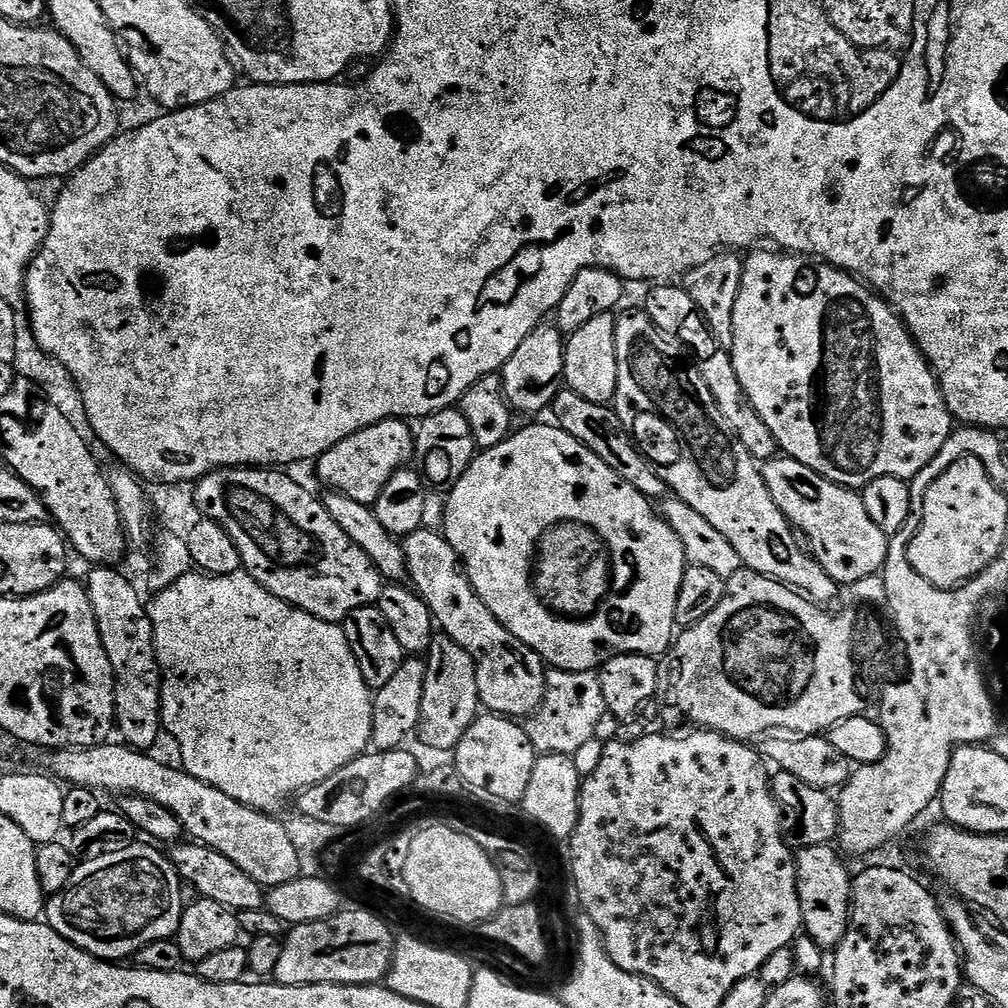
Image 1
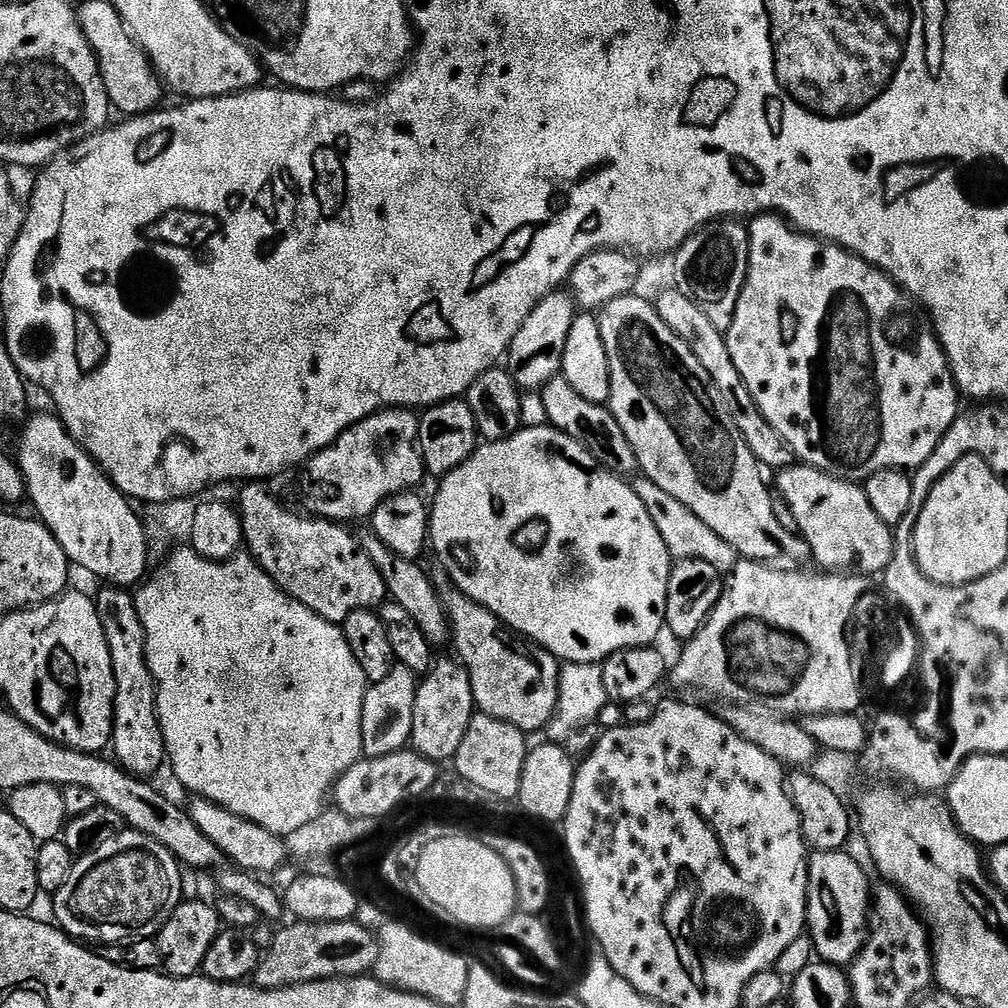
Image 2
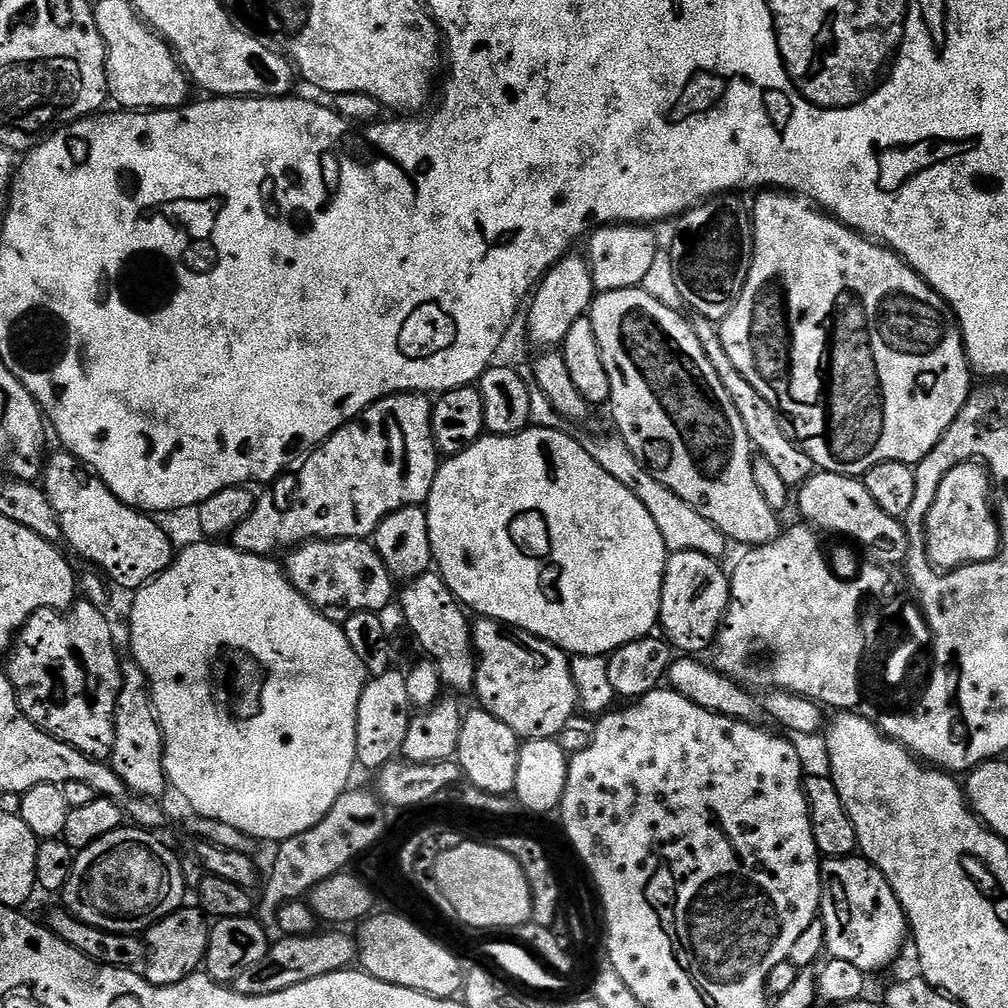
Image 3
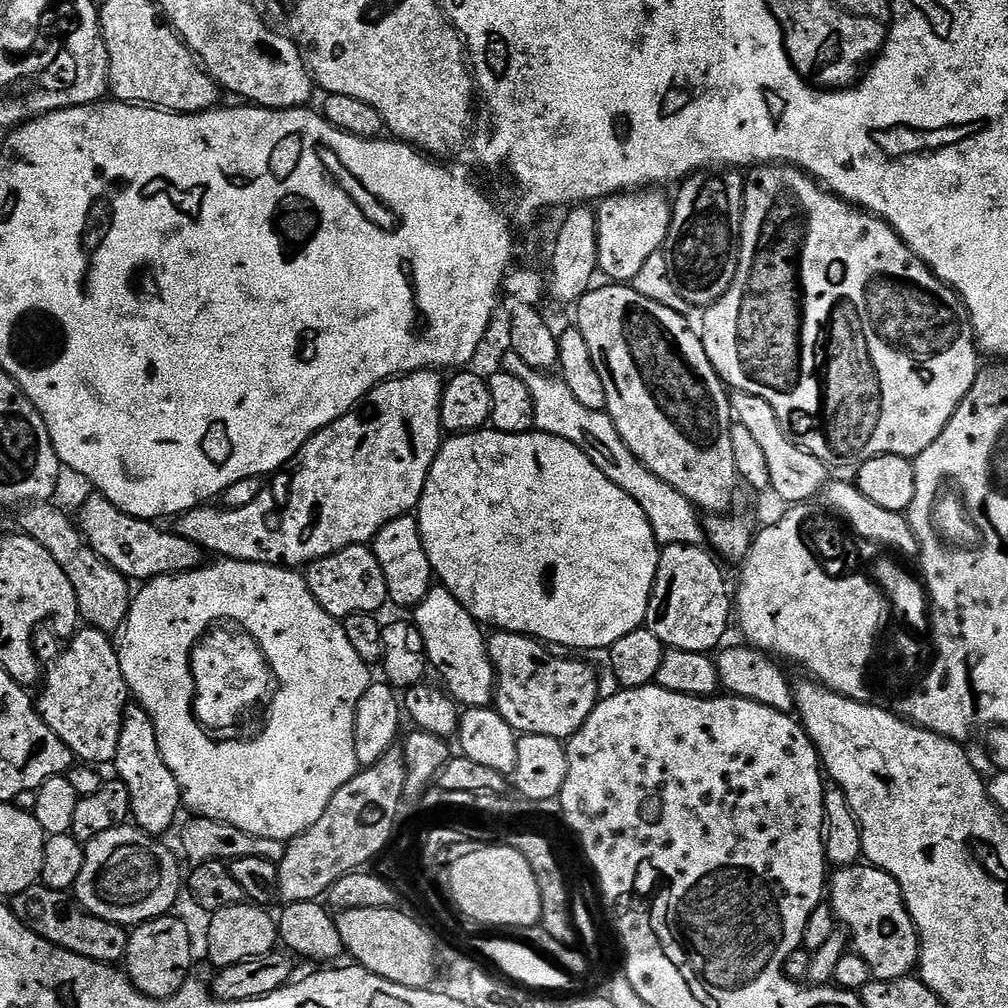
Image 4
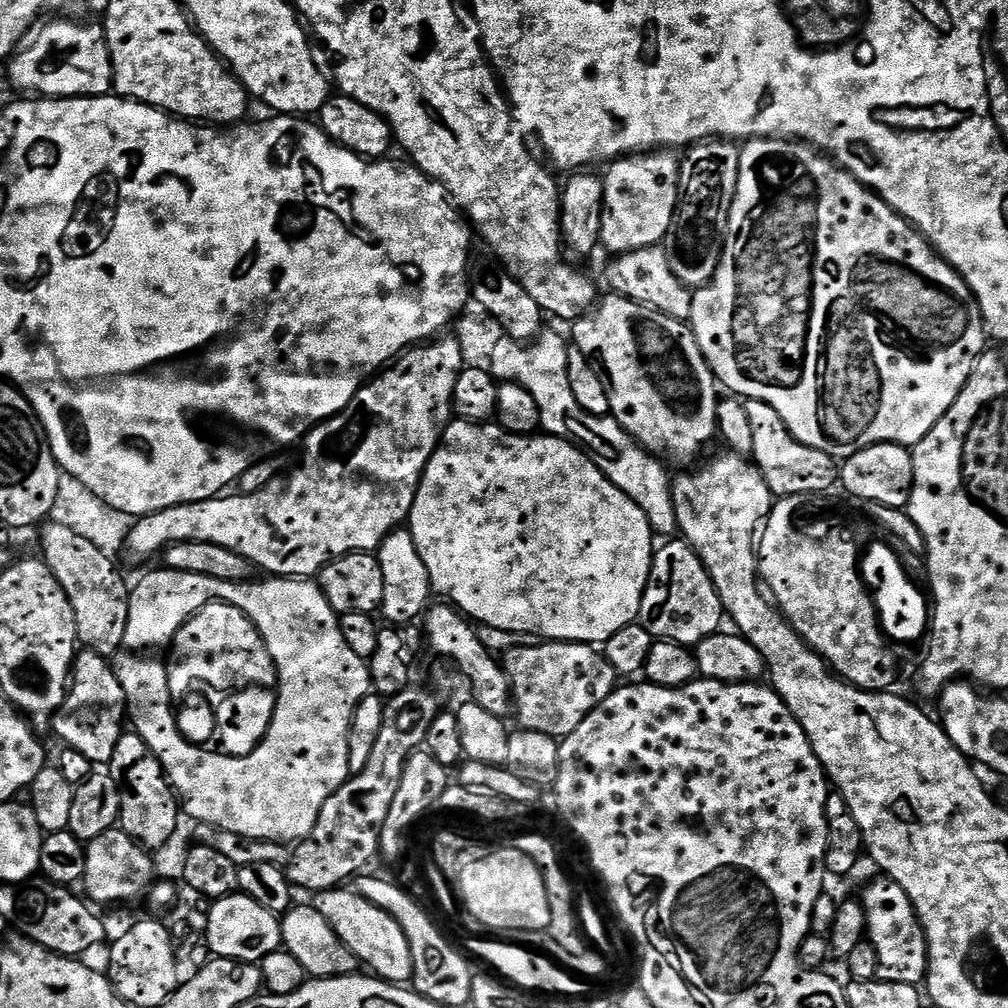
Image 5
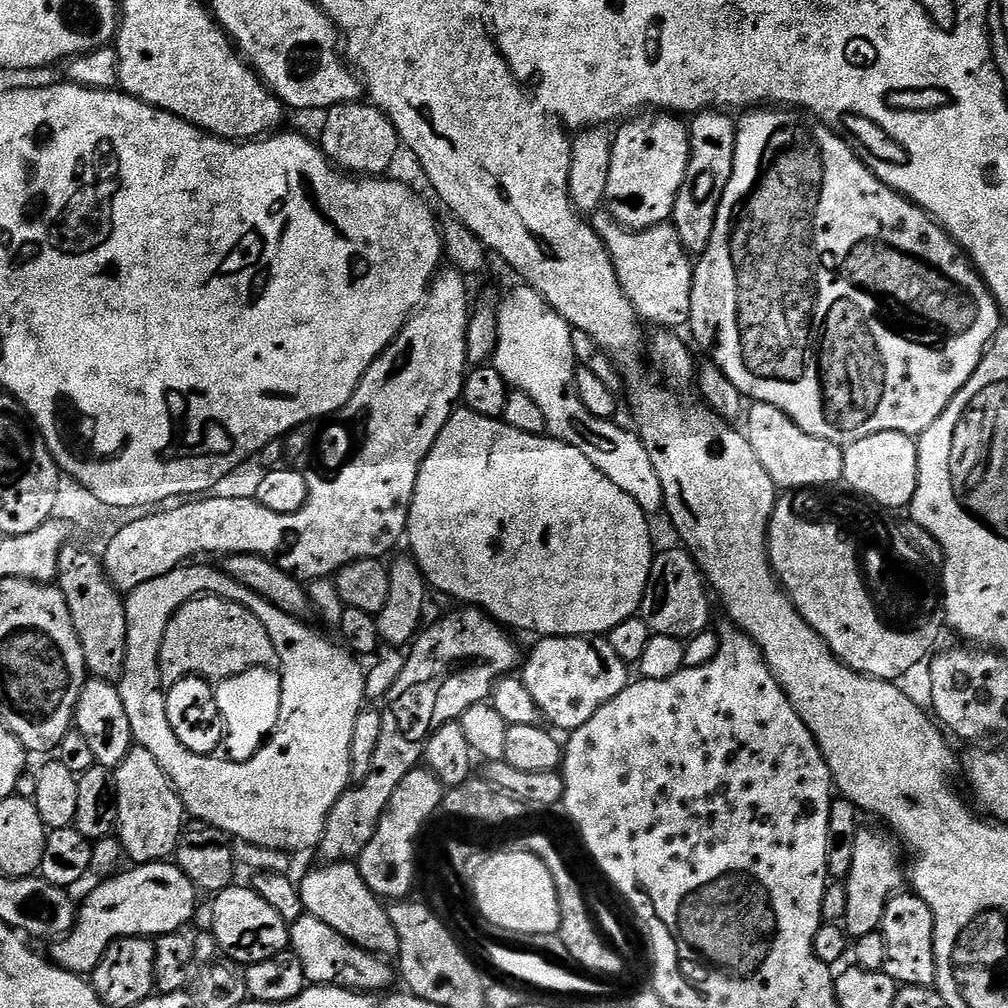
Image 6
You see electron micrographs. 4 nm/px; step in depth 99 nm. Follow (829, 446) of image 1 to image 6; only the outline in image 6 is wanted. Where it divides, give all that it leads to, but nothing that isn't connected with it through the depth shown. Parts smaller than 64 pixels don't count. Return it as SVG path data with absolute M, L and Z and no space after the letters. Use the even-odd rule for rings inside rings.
M780 106L752 110L741 116L744 117L739 117L736 129L736 153L730 186L726 186L710 246L699 253L694 264L688 319L693 338L700 343L702 351L712 355L709 356L711 363L724 372L744 398L757 404L778 406L778 410L785 412L795 424L806 430L806 434L814 434L814 438L826 438L826 442L847 446L862 438L870 438L870 434L883 432L901 432L913 438L919 437L944 413L958 390L966 386L988 351L988 345L1002 327L1002 313L988 283L980 277L975 264L968 259L956 239L924 209L879 180L839 131L819 119Z

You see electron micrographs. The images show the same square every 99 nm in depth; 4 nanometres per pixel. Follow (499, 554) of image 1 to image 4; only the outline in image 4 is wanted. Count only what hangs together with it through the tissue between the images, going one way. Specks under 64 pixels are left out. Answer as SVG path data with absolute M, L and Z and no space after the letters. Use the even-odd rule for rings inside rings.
M481 430L478 432L462 432L452 434L441 443L440 453L434 458L430 466L430 474L426 478L426 486L422 490L420 507L418 509L420 533L422 542L426 546L426 558L430 558L430 566L435 579L481 625L501 632L520 632L523 636L530 636L537 641L545 640L548 644L561 644L564 648L601 648L607 650L618 638L626 638L634 629L644 624L648 613L650 594L654 586L654 578L658 570L658 562L662 551L661 545L654 538L654 530L642 514L642 506L626 494L574 442L566 442L566 438L558 438L554 434L546 434L539 430L523 432L523 434L506 434L495 430Z

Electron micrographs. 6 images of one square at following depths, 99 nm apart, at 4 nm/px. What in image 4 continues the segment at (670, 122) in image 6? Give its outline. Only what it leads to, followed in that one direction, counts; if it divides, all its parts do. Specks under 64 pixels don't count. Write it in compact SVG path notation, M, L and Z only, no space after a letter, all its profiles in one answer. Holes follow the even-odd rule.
M636 190L599 201L596 212L598 272L601 277L605 276L605 281L628 284L646 266L646 258L663 249L672 221L672 204L660 192L663 191Z

